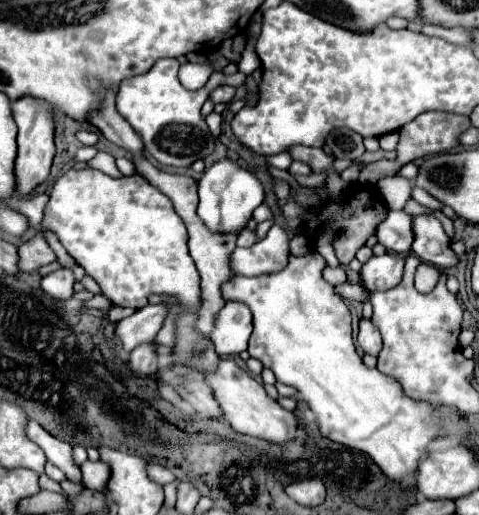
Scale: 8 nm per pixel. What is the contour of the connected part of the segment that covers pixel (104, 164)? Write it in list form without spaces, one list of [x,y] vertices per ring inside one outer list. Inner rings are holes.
[[[99,151],[99,155],[97,155],[93,161],[89,161],[89,167],[99,169],[99,171],[111,175],[111,177],[121,177],[121,171],[119,171],[117,165],[115,165],[115,159],[113,159],[109,153],[101,153],[101,151]]]

